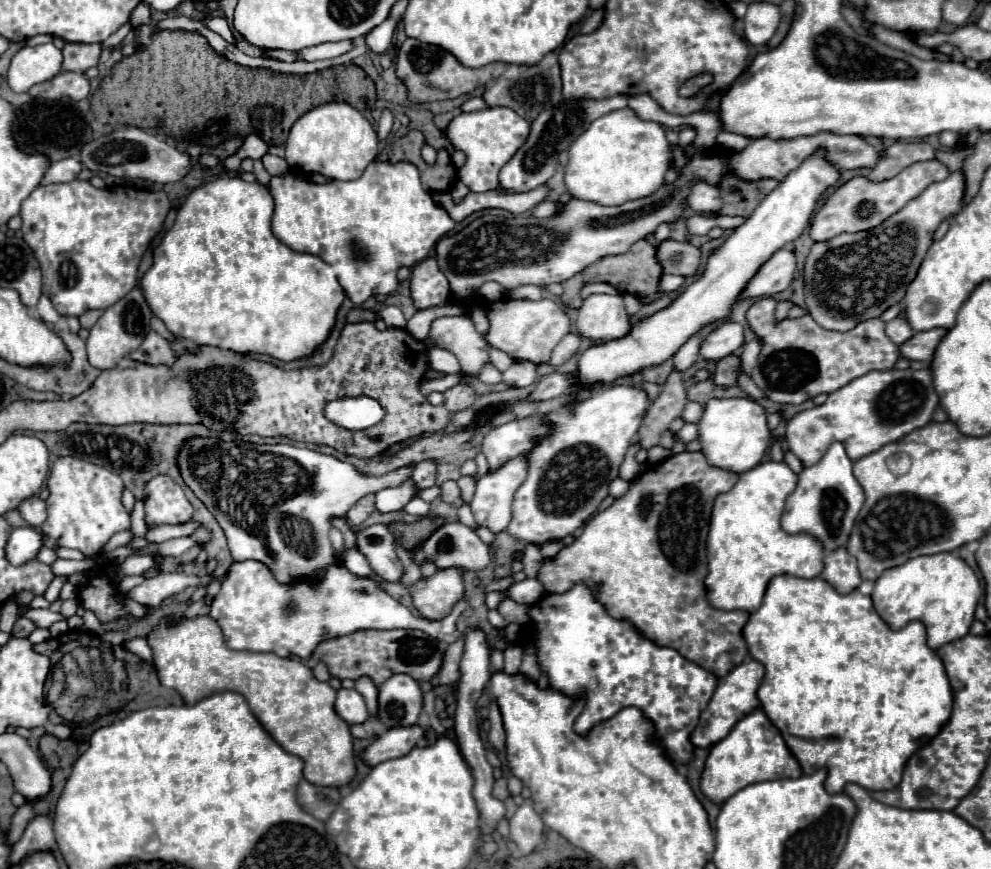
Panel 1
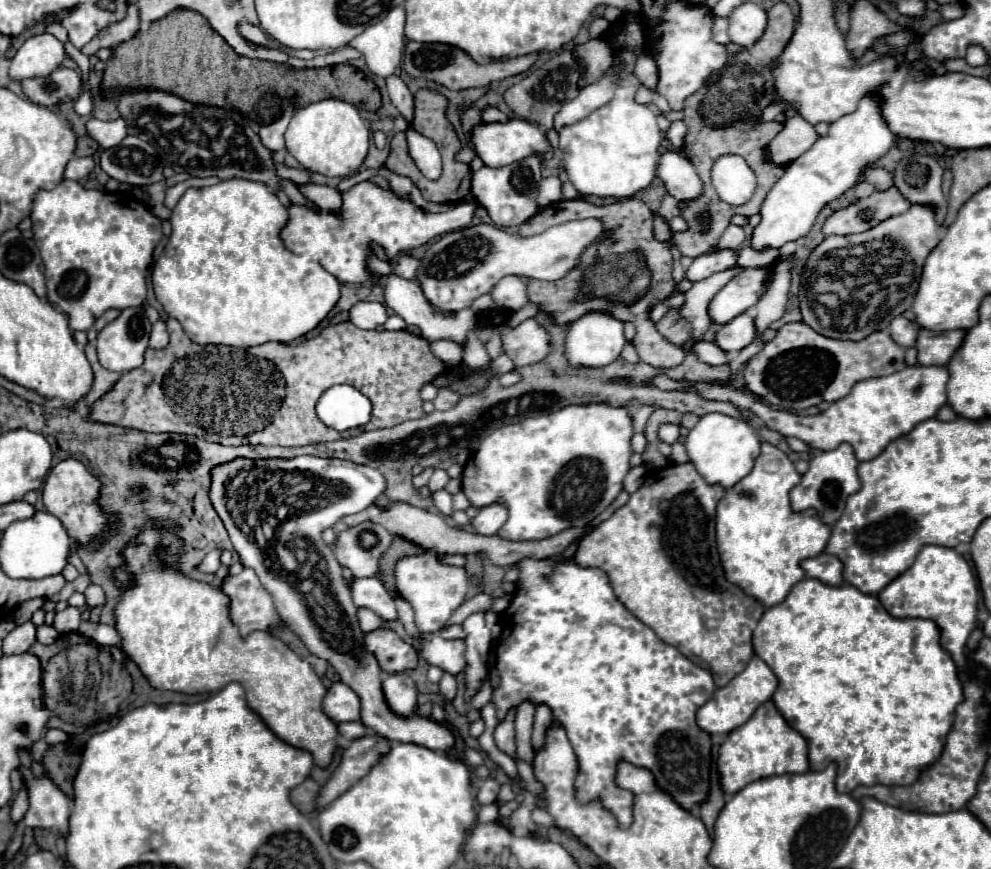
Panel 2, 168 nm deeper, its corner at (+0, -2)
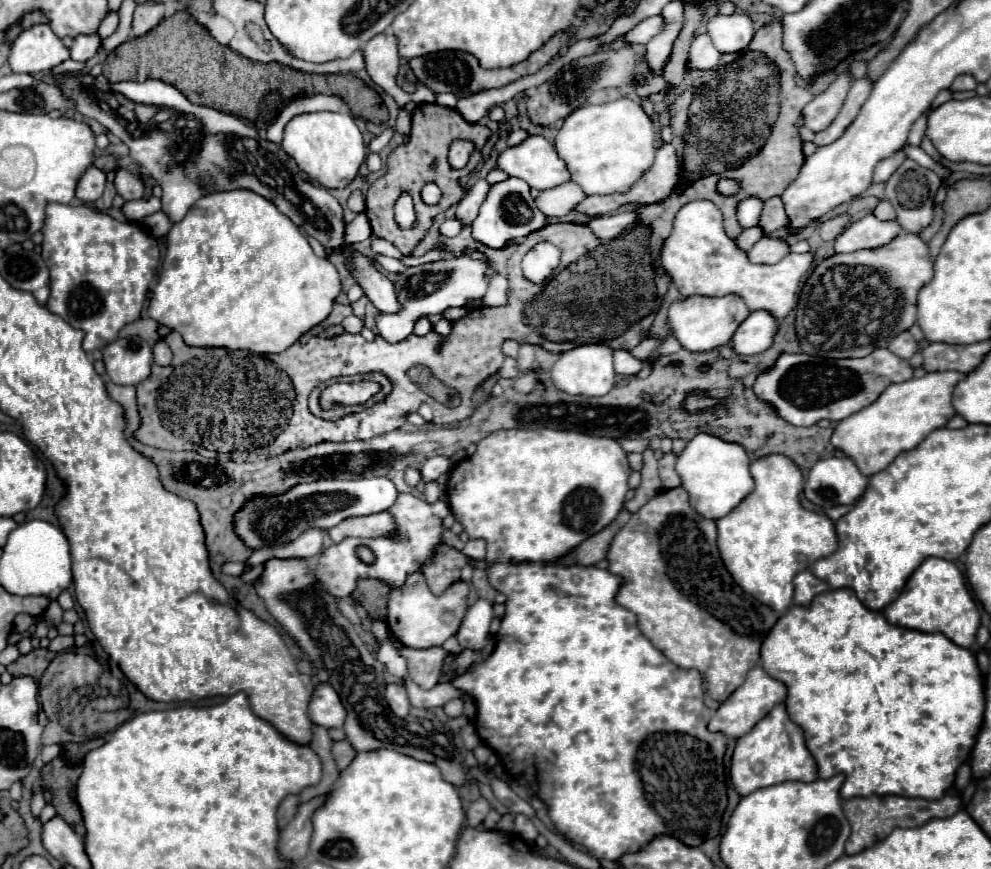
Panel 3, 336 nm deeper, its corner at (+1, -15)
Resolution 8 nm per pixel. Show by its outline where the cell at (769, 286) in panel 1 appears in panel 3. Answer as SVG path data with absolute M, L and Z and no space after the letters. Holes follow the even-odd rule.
M687 296L683 300L675 300L669 306L667 324L681 348L689 352L709 352L719 346L731 342L737 326L749 316L749 308L739 296Z

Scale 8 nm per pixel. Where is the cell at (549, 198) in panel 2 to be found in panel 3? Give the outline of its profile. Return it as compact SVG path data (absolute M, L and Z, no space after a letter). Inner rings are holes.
M565 182L565 184L559 184L555 188L549 188L549 190L543 190L537 198L535 198L535 204L537 208L545 214L545 216L565 216L569 214L571 210L575 210L575 206L579 202L583 202L587 198L587 194L573 182Z

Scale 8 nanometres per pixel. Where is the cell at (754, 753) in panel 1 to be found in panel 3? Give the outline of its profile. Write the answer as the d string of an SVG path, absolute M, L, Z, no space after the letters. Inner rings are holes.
M777 704L755 728L737 740L731 758L731 780L741 796L747 796L759 788L773 786L787 780L813 782L817 778L817 764L805 746L803 730L791 722L785 704Z

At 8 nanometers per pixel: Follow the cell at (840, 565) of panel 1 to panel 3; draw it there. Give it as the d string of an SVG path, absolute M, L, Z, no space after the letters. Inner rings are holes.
M803 570L795 576L795 594L793 594L793 604L797 606L809 606L813 596L829 590L829 586L823 580L817 580L809 570Z

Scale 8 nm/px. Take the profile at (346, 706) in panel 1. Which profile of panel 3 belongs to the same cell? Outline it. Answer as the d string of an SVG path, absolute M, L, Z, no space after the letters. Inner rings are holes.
M321 682L313 690L307 714L311 722L325 728L341 728L345 722L345 708L329 682Z

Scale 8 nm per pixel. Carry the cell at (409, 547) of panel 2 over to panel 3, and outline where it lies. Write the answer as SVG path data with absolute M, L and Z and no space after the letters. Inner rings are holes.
M359 580L357 588L351 594L353 602L365 606L373 620L385 620L387 602L389 602L389 588L379 580Z

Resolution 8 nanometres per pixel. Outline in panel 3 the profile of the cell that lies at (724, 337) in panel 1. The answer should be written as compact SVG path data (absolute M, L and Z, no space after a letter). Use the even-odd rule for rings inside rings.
M767 310L751 312L737 328L731 344L737 354L759 354L773 344L777 328L777 320Z

